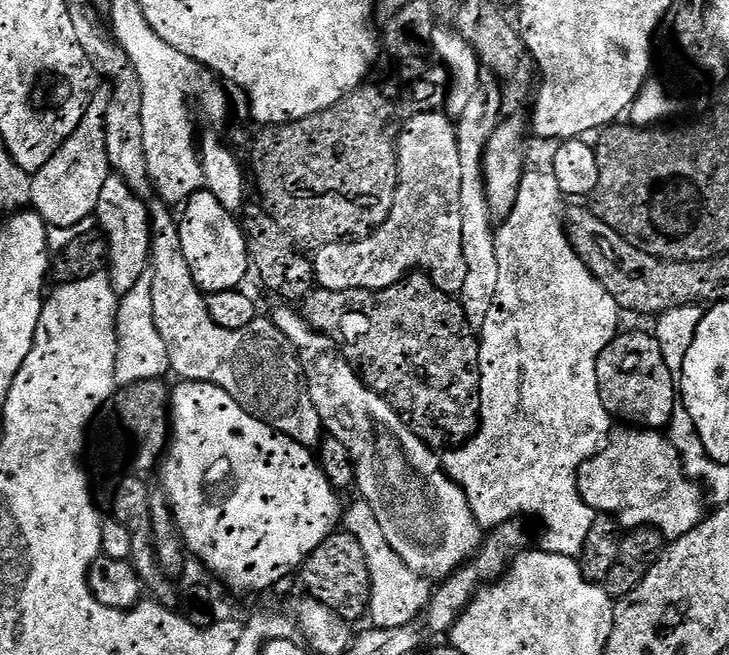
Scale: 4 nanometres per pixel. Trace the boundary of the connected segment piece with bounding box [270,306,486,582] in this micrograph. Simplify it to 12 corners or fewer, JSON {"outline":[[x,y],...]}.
{"outline":[[295,307],[323,431],[386,540],[429,582],[486,539],[422,438]]}

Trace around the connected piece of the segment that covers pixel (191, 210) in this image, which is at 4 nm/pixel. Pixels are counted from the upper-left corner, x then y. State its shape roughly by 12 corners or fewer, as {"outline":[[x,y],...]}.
{"outline":[[207,190],[179,221],[201,292],[239,289],[250,272],[241,221]]}

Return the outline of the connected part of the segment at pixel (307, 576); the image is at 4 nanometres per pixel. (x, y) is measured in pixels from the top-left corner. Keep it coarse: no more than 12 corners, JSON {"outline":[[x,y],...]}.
{"outline":[[327,536],[298,569],[311,599],[365,619],[372,579],[358,538]]}

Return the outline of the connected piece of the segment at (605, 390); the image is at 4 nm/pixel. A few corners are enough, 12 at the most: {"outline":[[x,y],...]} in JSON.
{"outline":[[621,331],[596,359],[609,416],[664,430],[678,382],[651,331]]}

